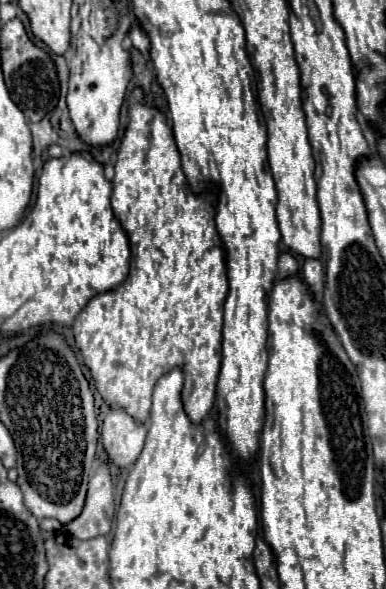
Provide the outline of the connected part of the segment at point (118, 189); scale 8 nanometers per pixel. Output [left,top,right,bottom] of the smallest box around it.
[73,88,229,424]

